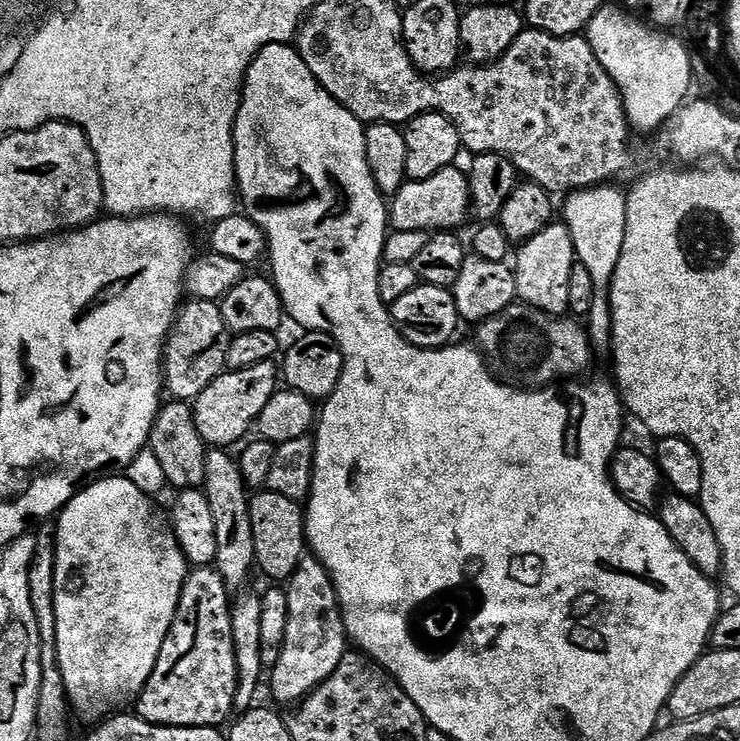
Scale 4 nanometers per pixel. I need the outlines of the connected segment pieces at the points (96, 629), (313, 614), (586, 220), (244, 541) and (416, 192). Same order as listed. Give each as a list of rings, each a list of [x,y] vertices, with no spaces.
[[[108,474],[97,478],[91,484],[79,489],[72,501],[58,513],[56,526],[56,565],[54,566],[54,618],[56,619],[56,649],[58,650],[58,666],[66,682],[68,699],[71,707],[76,708],[84,716],[100,722],[113,714],[119,713],[123,704],[131,705],[139,697],[146,682],[154,674],[154,666],[158,662],[158,654],[162,650],[162,642],[166,642],[166,634],[176,617],[176,611],[182,598],[184,584],[188,580],[190,565],[184,557],[184,549],[170,527],[169,521],[152,505],[153,497],[143,493],[134,482],[124,474]]]
[[[305,554],[298,570],[287,581],[290,618],[286,622],[286,642],[278,658],[278,666],[270,670],[272,696],[280,704],[299,705],[315,688],[326,682],[349,651],[350,641],[344,631],[344,616],[340,613],[340,599],[326,566],[315,556]]]
[[[611,183],[595,188],[582,188],[571,193],[564,204],[562,223],[570,230],[574,238],[576,259],[594,281],[594,306],[590,306],[586,317],[588,339],[593,349],[611,349],[612,346],[612,279],[614,270],[618,270],[618,258],[622,258],[622,242],[626,242],[626,210],[628,198],[625,189],[612,188]]]
[[[209,451],[202,491],[210,502],[210,511],[214,513],[214,534],[218,537],[218,554],[214,567],[222,574],[229,589],[243,589],[247,585],[244,583],[248,575],[256,568],[254,526],[250,526],[250,489],[244,483],[237,457],[231,451]]]
[[[453,166],[430,174],[425,180],[408,180],[390,200],[390,224],[398,232],[456,230],[472,208],[472,187],[463,167]]]

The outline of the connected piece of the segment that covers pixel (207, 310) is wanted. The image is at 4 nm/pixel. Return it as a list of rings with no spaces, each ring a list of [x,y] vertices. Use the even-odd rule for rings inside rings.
[[[193,299],[179,309],[172,333],[164,346],[164,387],[172,400],[194,402],[228,367],[226,350],[230,350],[233,333],[222,318],[219,303]]]

